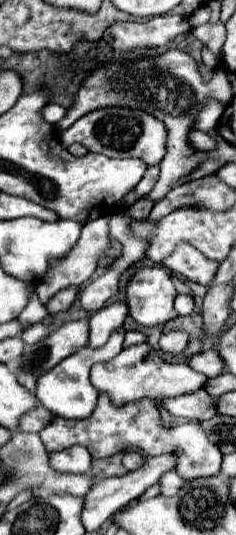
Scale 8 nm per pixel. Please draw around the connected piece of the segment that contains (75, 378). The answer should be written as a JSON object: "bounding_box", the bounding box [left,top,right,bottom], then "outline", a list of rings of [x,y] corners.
{"bounding_box":[37,328,125,418],"outline":[[[117,328],[117,330],[113,330],[113,334],[109,336],[105,346],[101,346],[101,348],[83,346],[81,350],[77,350],[69,358],[61,360],[53,370],[49,370],[49,374],[43,374],[37,380],[39,402],[47,410],[51,410],[53,414],[57,414],[61,418],[87,418],[93,412],[93,406],[97,404],[97,396],[99,396],[99,392],[89,382],[89,370],[95,362],[105,362],[105,360],[115,358],[123,348],[123,336],[125,336],[125,330]]]}

